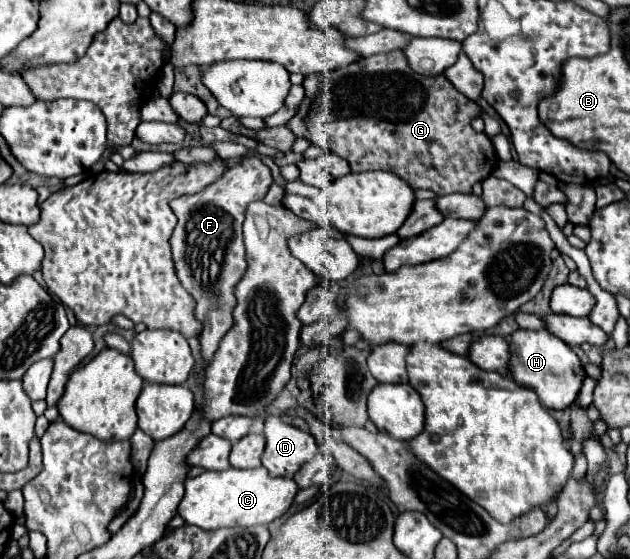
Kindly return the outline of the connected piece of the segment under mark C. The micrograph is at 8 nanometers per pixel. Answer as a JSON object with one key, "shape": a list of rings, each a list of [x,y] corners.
{"shape":[[[265,467],[235,469],[227,471],[205,471],[185,481],[185,497],[179,503],[179,515],[189,523],[205,531],[221,527],[251,527],[267,525],[281,517],[297,495],[297,483],[287,477],[269,477]]]}

